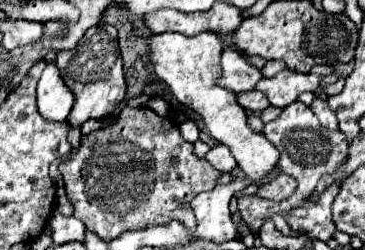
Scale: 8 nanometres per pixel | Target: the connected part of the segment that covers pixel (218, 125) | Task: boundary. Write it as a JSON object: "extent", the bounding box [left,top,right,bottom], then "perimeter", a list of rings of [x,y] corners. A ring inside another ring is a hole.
{"extent":[149,32,279,184],"perimeter":[[[163,32],[159,36],[151,36],[149,50],[155,74],[169,86],[171,94],[183,106],[195,110],[201,116],[213,140],[231,148],[233,158],[237,160],[239,168],[251,182],[255,184],[265,182],[269,174],[273,174],[277,168],[279,152],[263,134],[257,134],[249,128],[247,112],[237,104],[235,92],[229,92],[227,88],[219,88],[215,84],[217,60],[221,58],[223,50],[219,34],[203,32],[197,36],[183,36],[177,32]]]}

